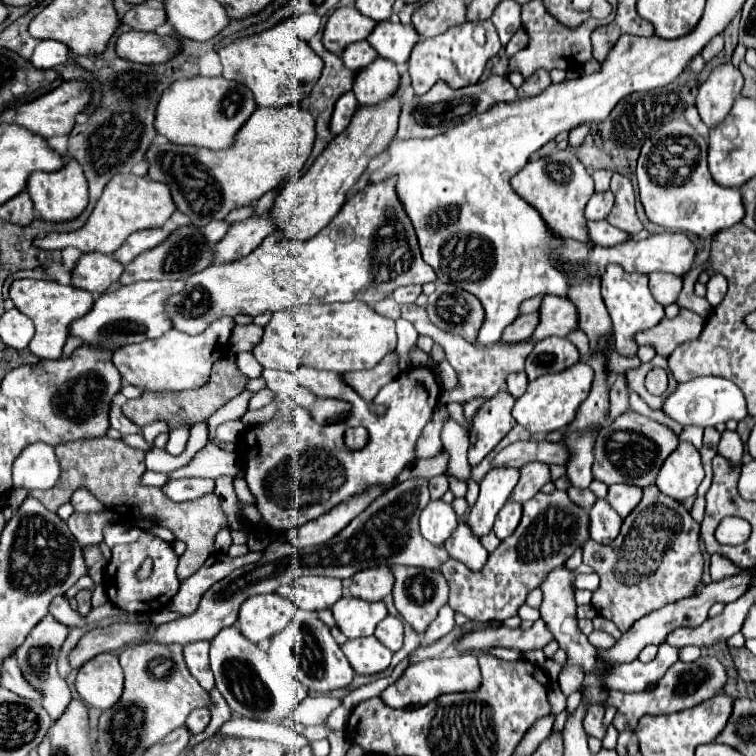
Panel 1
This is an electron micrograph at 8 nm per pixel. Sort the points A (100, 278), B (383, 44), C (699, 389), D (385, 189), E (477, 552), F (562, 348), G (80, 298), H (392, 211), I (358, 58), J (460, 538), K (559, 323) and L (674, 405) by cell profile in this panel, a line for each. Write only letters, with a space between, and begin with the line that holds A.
A
B
C L
D H
E J
F
G
I
K

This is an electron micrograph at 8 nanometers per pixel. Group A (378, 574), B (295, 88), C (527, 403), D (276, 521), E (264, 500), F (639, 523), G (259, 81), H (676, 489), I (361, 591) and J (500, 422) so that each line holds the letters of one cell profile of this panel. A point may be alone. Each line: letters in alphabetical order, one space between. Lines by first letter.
A I
B G
C
D E
F
H
J

